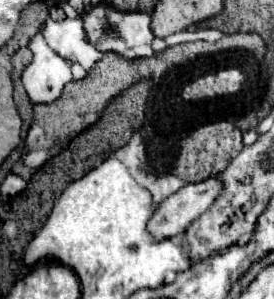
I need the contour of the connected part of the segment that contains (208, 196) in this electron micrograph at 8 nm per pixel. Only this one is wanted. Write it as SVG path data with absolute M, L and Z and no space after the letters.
M209 177L205 181L199 181L199 183L189 183L185 187L181 187L177 193L173 193L171 197L167 197L167 201L163 201L155 215L151 217L151 223L149 223L149 231L157 237L157 239L167 239L167 237L175 237L179 231L185 231L199 215L203 215L211 205L213 201L219 197L219 193L223 191L223 183L217 179L217 177Z

